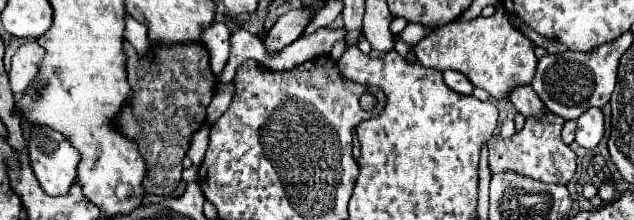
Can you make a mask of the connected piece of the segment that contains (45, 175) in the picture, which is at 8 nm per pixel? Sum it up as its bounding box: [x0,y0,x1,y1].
[28,125,78,195]

